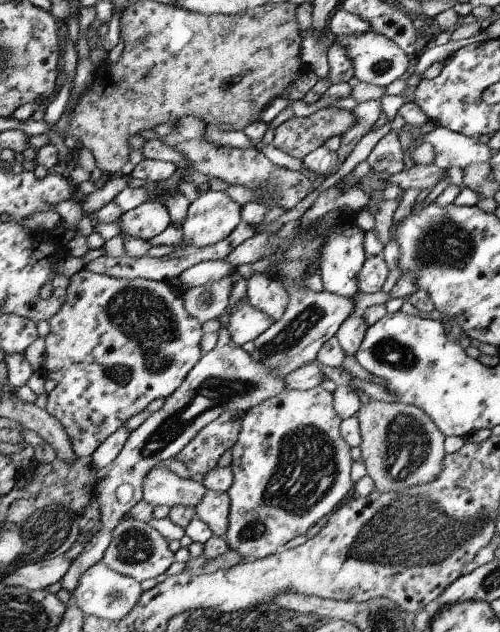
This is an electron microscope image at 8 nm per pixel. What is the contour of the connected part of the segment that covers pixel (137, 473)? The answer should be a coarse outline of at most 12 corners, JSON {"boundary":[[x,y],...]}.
{"boundary":[[220,329],[131,432],[92,497],[102,528],[63,574],[72,594],[145,476],[222,413],[286,389]]}

